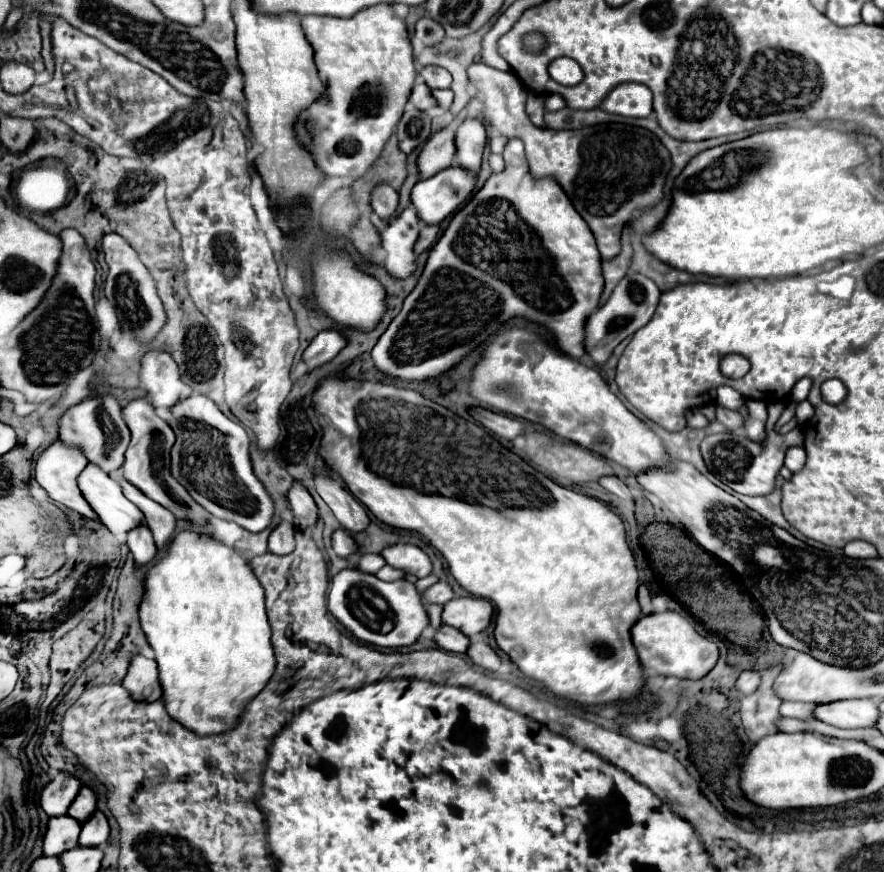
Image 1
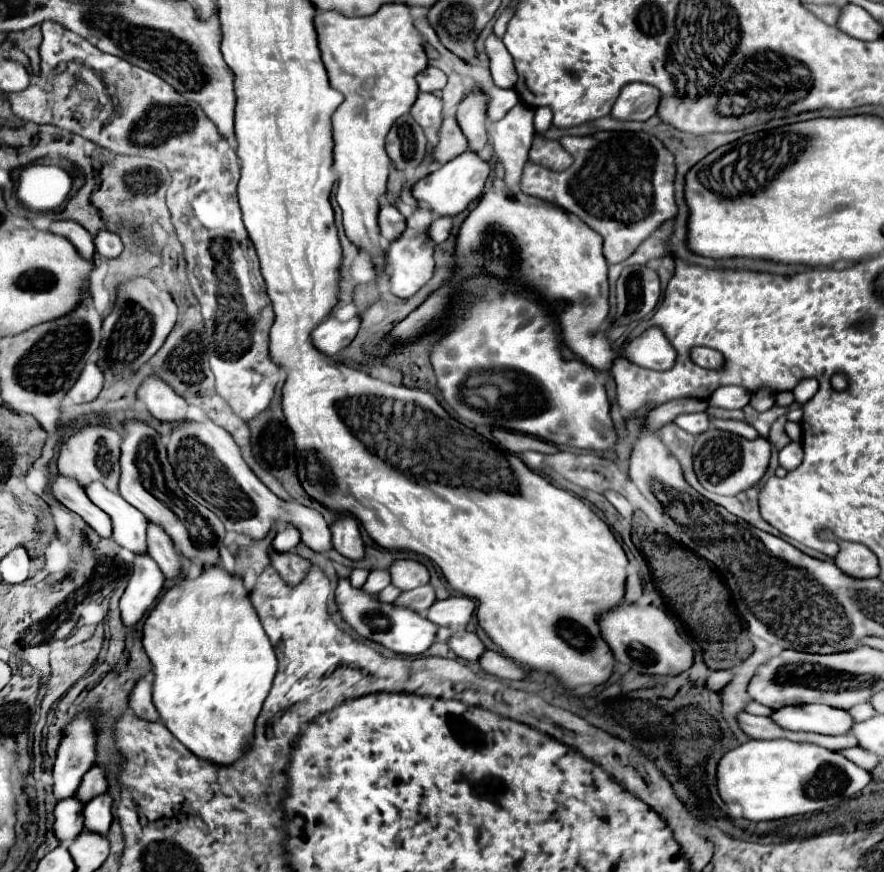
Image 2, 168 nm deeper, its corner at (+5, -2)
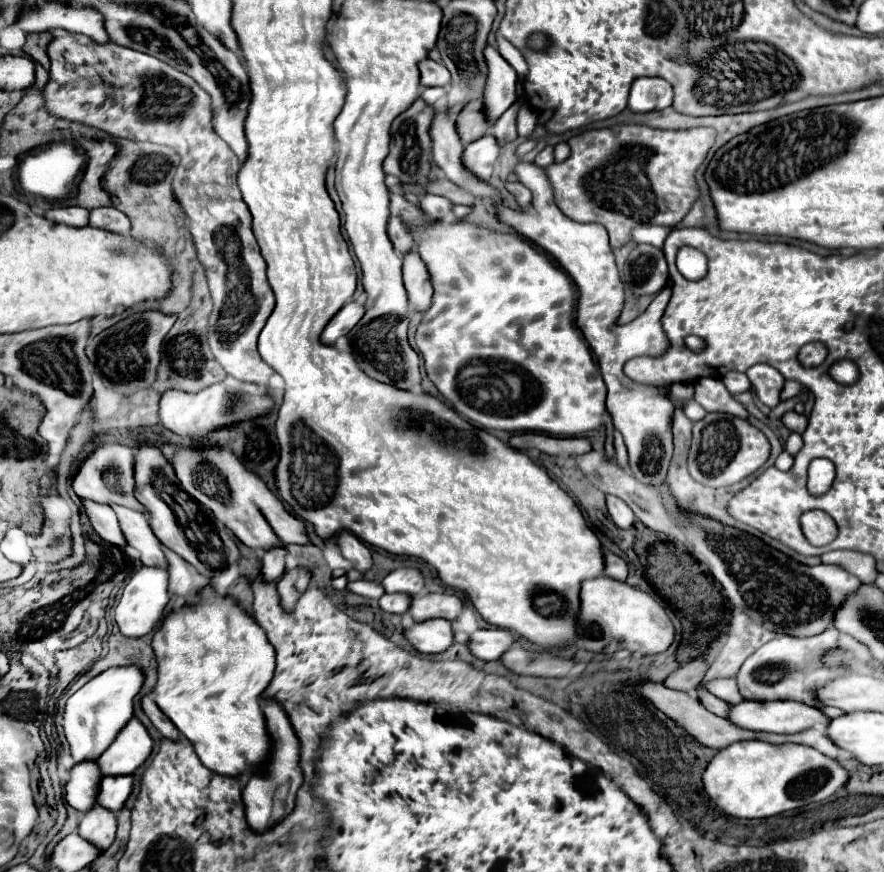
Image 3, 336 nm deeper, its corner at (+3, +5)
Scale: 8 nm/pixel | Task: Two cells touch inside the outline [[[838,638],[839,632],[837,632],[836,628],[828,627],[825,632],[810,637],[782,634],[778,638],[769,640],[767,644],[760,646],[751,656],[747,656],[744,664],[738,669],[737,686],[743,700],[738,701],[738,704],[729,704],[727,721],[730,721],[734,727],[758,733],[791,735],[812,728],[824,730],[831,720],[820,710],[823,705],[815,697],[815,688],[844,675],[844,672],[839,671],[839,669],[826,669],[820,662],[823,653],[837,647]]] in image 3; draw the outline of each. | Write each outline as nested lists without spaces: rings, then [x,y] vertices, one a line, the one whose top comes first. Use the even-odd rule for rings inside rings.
[[[828,627],[816,636],[797,637],[782,634],[769,640],[747,656],[737,674],[737,686],[744,700],[751,701],[795,701],[816,709],[823,707],[815,697],[815,688],[829,680],[844,675],[839,669],[826,669],[820,662],[823,653],[837,647],[839,632]]]
[[[743,699],[738,701],[738,704],[729,704],[729,706],[727,721],[730,721],[734,727],[751,732],[791,735],[812,728],[824,730],[831,721],[820,709],[812,708],[804,703],[795,703],[795,701],[751,701]]]

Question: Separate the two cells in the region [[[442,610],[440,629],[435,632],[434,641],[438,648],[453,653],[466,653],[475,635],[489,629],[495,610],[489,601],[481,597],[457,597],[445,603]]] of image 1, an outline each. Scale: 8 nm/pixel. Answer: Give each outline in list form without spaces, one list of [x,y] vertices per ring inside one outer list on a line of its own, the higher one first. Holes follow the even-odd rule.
[[[457,597],[445,603],[442,610],[442,622],[459,629],[472,639],[483,629],[489,629],[493,623],[495,610],[489,601],[481,597]]]
[[[445,624],[441,625],[440,629],[435,632],[434,638],[438,648],[458,654],[466,653],[473,640],[465,636],[459,629],[454,629],[454,627]]]

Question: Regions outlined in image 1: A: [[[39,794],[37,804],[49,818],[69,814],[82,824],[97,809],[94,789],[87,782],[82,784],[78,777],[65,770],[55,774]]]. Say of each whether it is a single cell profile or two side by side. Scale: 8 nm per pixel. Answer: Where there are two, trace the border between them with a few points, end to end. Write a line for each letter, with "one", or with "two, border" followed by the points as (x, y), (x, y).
A: two, border (82, 784), (67, 809), (68, 813)

